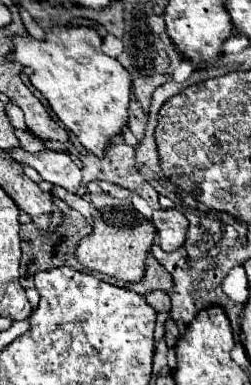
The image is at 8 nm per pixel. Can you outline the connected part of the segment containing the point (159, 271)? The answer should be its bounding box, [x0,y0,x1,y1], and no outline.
[129,255,173,295]

